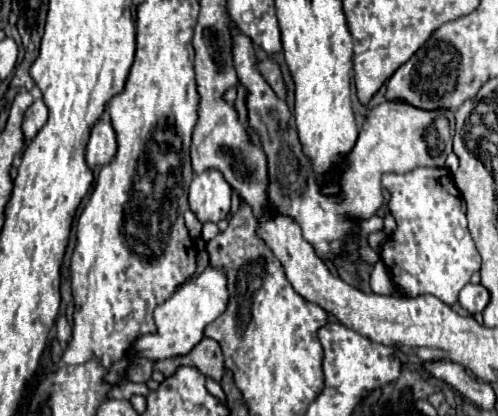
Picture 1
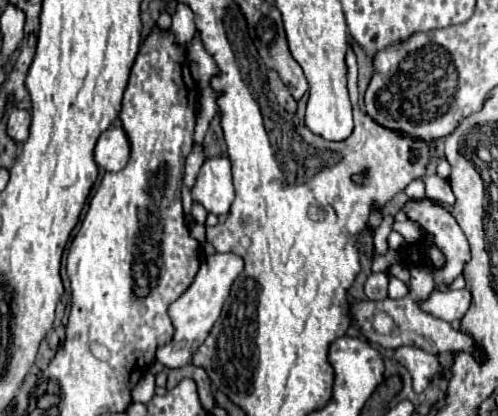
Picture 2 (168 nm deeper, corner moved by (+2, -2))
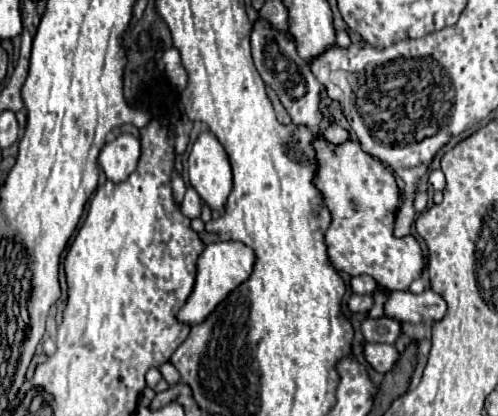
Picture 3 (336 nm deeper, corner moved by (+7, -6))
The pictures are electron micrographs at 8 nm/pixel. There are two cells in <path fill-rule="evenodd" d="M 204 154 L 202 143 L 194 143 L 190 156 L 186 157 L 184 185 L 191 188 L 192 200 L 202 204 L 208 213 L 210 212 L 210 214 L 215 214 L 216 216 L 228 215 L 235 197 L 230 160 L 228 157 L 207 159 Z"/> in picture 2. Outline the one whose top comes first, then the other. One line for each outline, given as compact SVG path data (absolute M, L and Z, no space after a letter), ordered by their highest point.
M194 143L190 156L186 157L185 175L183 179L184 185L191 188L191 186L195 184L197 174L199 174L202 164L207 159L204 154L204 146L202 143Z
M208 158L191 186L192 200L216 216L228 215L235 197L229 158Z

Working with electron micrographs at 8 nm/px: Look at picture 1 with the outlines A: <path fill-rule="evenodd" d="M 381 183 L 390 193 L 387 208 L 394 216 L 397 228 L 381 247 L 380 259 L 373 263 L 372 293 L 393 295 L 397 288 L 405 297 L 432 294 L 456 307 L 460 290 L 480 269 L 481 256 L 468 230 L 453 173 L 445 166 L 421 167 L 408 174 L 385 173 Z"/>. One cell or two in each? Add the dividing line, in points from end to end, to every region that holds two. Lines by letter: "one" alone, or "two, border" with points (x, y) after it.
A: two, border (380, 257), (387, 265), (396, 287)

